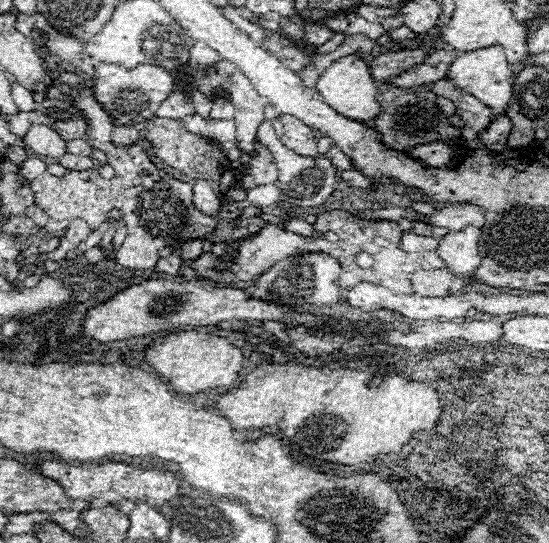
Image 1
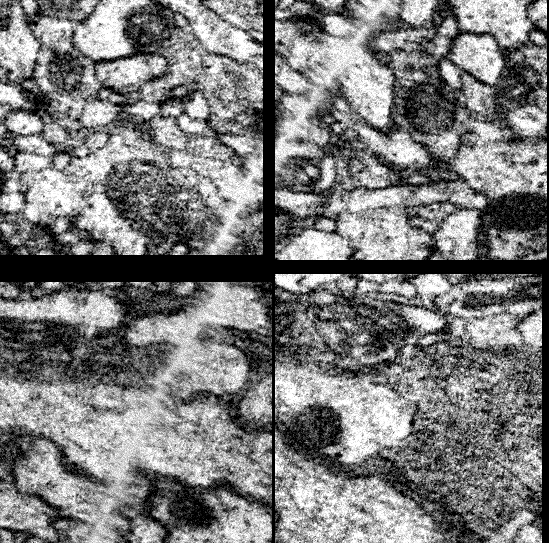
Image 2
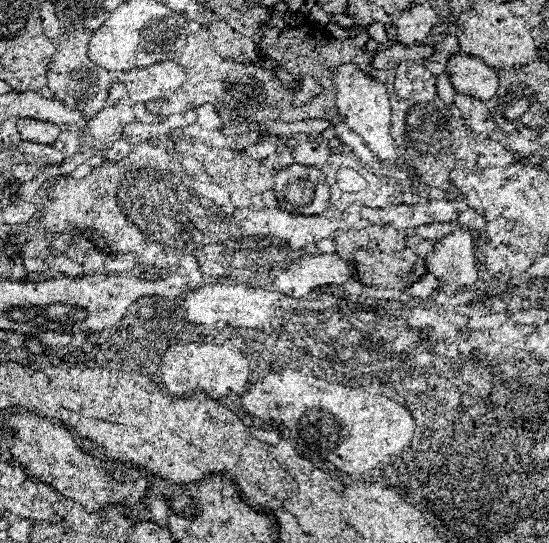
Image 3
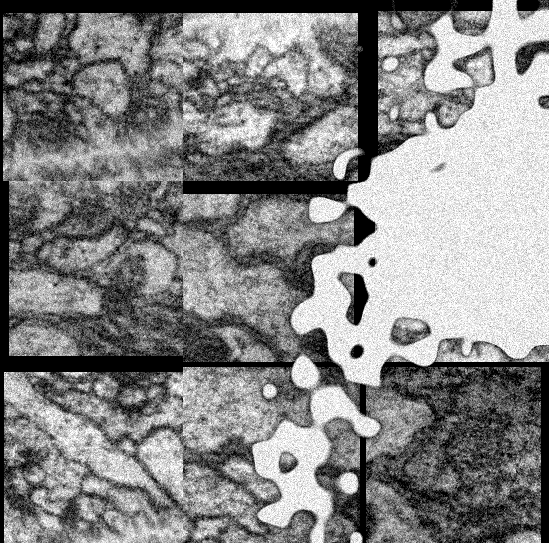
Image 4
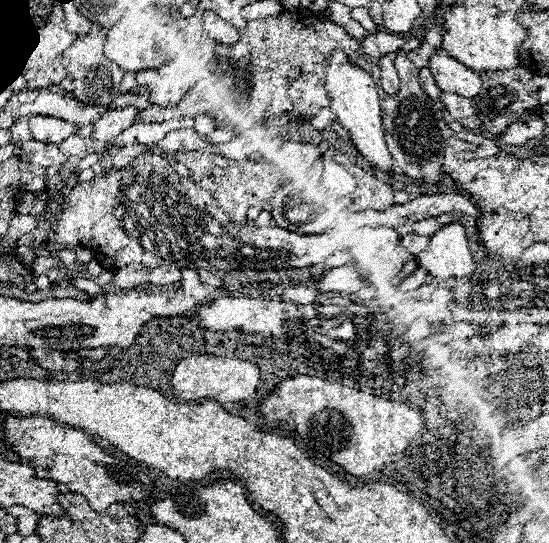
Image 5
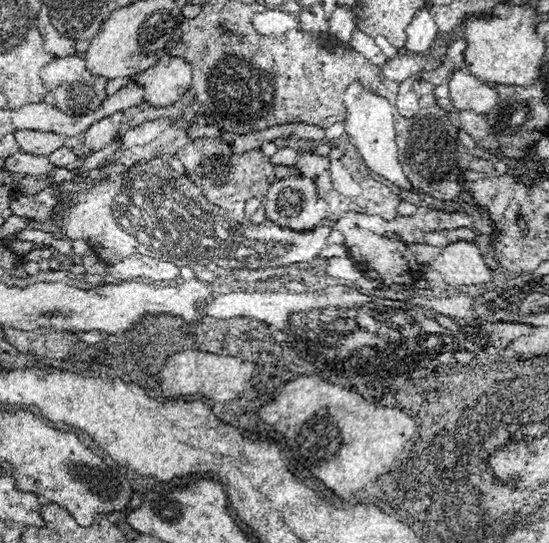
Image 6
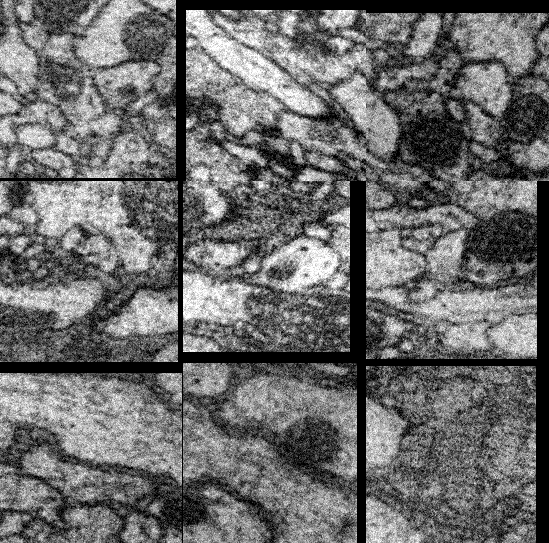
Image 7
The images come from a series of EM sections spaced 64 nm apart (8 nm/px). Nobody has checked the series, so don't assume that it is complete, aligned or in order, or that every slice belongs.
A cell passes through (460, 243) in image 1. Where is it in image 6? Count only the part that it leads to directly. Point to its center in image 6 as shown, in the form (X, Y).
(463, 265)

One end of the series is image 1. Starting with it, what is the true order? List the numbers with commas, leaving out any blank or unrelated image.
1, 4, 7, 2, 3, 5, 6

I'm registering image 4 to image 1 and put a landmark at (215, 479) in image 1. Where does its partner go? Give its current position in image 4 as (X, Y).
(216, 307)

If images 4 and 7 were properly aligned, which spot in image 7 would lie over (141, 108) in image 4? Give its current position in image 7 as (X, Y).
(523, 107)

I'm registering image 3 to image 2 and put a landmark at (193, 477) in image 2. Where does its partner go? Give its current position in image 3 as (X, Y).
(192, 475)

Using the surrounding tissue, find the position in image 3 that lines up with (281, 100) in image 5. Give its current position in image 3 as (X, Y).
(294, 112)

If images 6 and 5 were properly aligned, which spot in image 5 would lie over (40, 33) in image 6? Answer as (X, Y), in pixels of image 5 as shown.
(65, 16)

